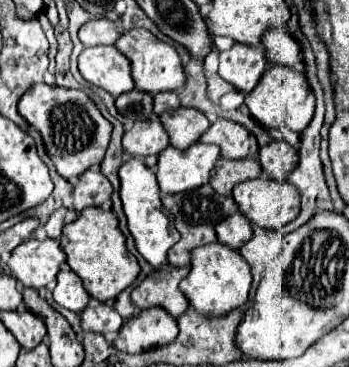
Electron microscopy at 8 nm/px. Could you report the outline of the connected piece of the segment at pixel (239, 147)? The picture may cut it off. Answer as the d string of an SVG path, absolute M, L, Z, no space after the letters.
M217 119L215 123L211 123L211 127L201 135L199 141L219 145L223 159L253 157L259 151L255 137L245 127L227 119Z

